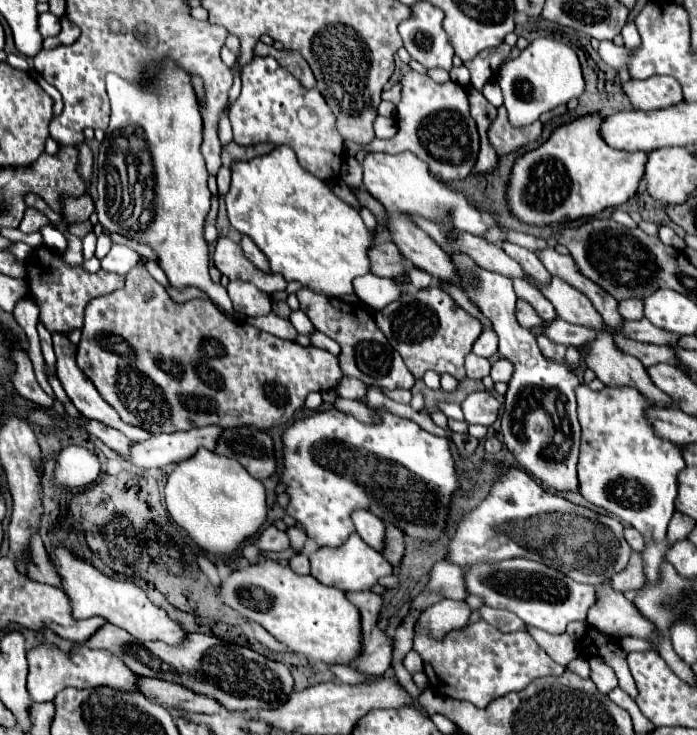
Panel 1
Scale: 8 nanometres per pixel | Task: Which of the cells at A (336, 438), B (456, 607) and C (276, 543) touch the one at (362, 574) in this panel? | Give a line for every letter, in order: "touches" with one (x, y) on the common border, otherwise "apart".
A: touches (339, 545)
B: apart
C: apart

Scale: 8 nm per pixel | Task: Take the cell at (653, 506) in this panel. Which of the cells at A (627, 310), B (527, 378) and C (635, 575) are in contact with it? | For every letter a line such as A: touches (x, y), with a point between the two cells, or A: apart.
A: apart
B: touches (579, 437)
C: touches (644, 568)

